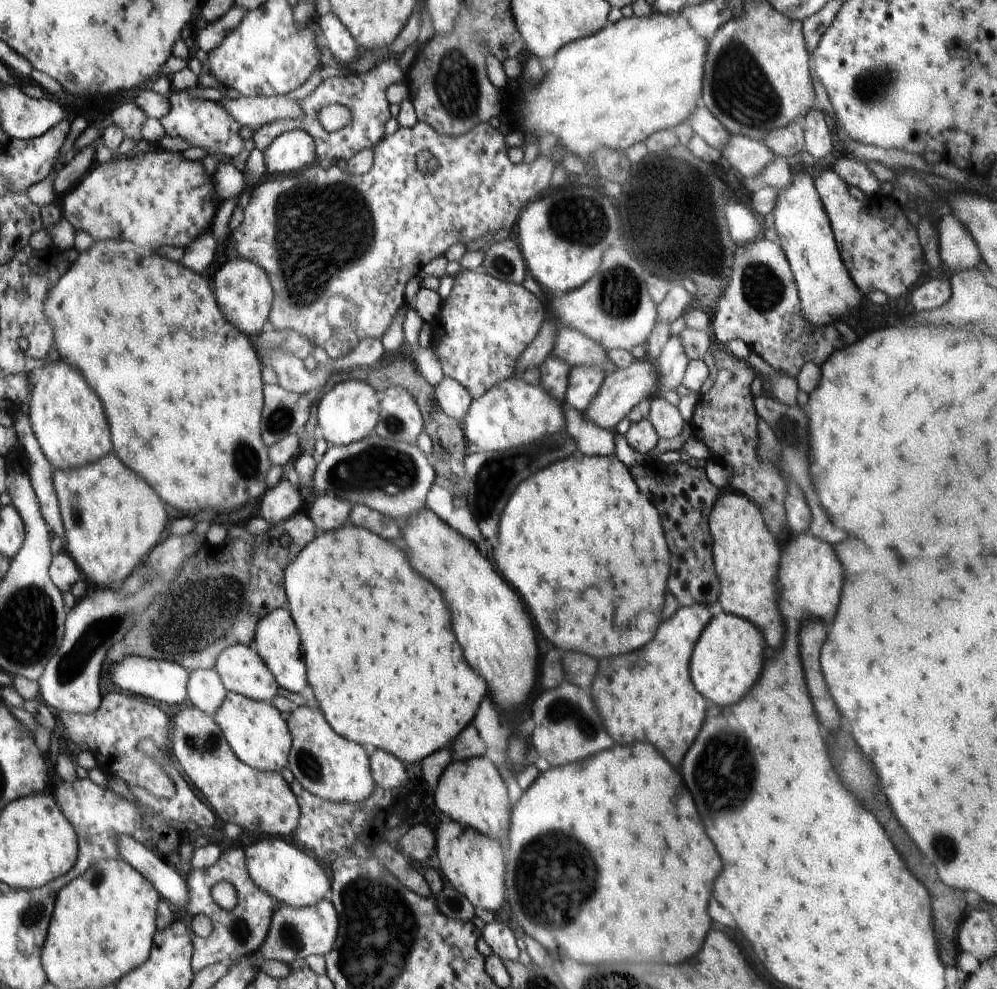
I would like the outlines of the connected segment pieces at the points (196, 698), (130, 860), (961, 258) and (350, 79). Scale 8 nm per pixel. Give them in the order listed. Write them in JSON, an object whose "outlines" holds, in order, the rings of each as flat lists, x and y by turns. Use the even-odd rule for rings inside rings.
{"outlines":[[[215,668,190,671,186,686,191,704,210,717,218,712,228,694]],[[122,836,118,844,124,861,144,876,162,899,169,900,175,906,188,906,188,884,176,867,168,866,156,854,128,836]],[[952,212,939,220,937,228,942,270,950,268,956,272,976,267,981,260,980,252,968,228]],[[391,57,382,60,378,66,374,66,372,70,368,70,366,74,349,73,346,76,336,76,328,78,316,88,312,90,309,96,304,100,299,100,300,108,304,112,304,116,300,120,276,120,270,124,260,127,258,132,254,132,252,140,258,150,265,152,268,146,274,140,290,130,301,129,308,132,314,138,316,144,316,159,317,162,328,160,334,164,345,165,354,154,364,149,374,149,376,144,380,143,385,136,385,125,391,118,390,104,388,103,386,90,392,84,405,83,405,72,398,65,398,57],[328,104,340,104,346,106,352,112,352,120,341,130,334,133,328,132,322,128,320,120,318,120,318,112,328,106]]]}

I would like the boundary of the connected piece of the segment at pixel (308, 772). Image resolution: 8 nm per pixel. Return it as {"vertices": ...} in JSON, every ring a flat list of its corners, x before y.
{"vertices":[[298,706,287,724,292,734,288,768,304,790,322,800,336,803,358,804,373,794,376,782,370,770,371,750,338,736,332,726,328,726,322,710]]}

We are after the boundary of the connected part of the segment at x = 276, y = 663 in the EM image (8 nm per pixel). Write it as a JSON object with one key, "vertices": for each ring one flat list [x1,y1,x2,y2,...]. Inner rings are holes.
{"vertices":[[282,608,274,610,258,622,253,646,280,687,298,694,308,685,300,636,292,622,292,616,286,610]]}

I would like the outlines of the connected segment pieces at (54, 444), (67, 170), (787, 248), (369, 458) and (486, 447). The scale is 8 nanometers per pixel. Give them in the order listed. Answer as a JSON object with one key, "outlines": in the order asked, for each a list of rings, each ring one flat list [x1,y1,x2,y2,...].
{"outlines":[[[62,358,48,361,48,364,40,371,40,374,33,375,33,399,29,404,30,425,34,430,34,436,40,444,40,450,44,452,46,460,50,462,53,469,66,470,66,468,74,468,74,466,84,466,90,462,100,460,100,456,106,456,112,450,112,442,110,442,110,426,108,420,104,416,104,408,100,404,100,398,90,390,90,386,84,382,84,378]],[[99,140,92,142,74,155,69,157,60,170,56,173,54,180,54,192,56,195,65,195,68,190,76,187,91,168,97,163,96,148,100,144]],[[798,172,793,176,790,188,778,190,776,206,772,210,774,227,796,278,802,318,814,326,832,324,832,320,841,320,841,315,844,314,844,319,844,316,849,316,854,310,858,310,862,296,854,288,848,268,842,262,830,226,830,218,820,201,812,178,806,172]],[[374,432,362,438,359,442,352,442,348,446,329,446,322,460,317,462,316,470,312,474,312,488,314,499,324,496,338,496,342,500,354,504,364,504,372,510,378,510,384,516,396,520,396,524,403,528,404,522,410,514,420,512,426,508,426,498,432,484,435,483,436,474,431,466,430,457,419,450,416,444,382,439]],[[518,377,502,380,483,396,472,399,470,409,461,423,465,438,475,444,480,452,514,450,542,438,544,434,560,432,564,426,566,420,562,402,554,400,554,396,550,396,544,388,530,386]]]}

